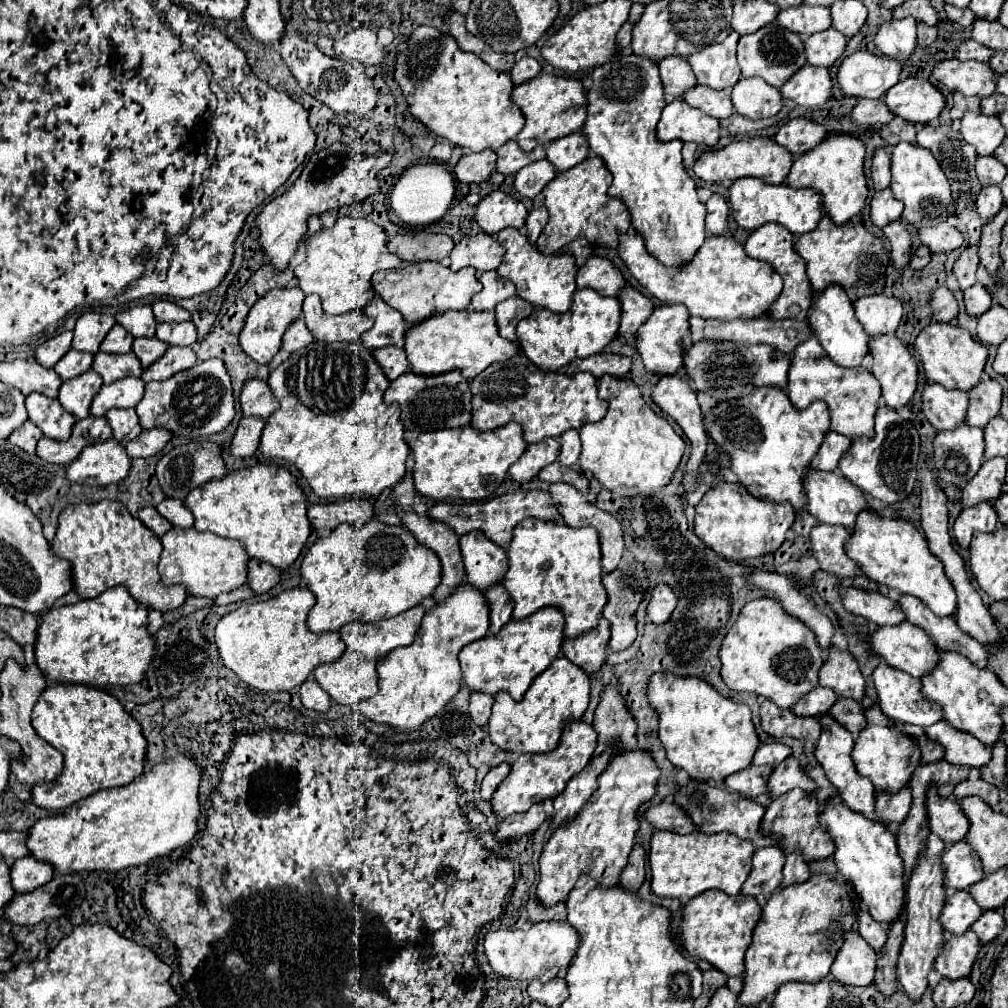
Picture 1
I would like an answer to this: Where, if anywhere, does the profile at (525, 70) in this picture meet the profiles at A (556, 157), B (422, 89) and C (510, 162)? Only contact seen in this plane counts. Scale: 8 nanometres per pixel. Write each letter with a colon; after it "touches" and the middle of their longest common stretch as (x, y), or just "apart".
A: apart
B: touches (511, 79)
C: apart

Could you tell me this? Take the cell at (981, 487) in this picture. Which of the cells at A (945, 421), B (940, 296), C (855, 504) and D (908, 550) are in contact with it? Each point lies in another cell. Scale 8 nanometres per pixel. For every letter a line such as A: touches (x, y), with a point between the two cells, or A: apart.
A: apart
B: apart
C: apart
D: apart

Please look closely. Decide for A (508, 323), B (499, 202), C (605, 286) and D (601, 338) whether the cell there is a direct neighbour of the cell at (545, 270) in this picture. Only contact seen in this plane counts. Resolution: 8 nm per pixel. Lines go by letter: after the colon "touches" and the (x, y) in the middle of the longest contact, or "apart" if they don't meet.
A: touches (526, 300)
B: touches (509, 227)
C: touches (575, 277)
D: touches (555, 311)

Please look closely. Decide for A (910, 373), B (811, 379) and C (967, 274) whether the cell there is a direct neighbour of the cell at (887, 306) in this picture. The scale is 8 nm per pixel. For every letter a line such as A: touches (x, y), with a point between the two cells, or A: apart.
A: touches (882, 335)
B: apart
C: apart

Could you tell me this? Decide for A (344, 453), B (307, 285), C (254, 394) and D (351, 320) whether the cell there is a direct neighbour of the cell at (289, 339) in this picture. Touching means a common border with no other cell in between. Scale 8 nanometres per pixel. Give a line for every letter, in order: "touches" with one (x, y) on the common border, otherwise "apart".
A: touches (303, 347)
B: apart
C: apart
D: touches (308, 327)

